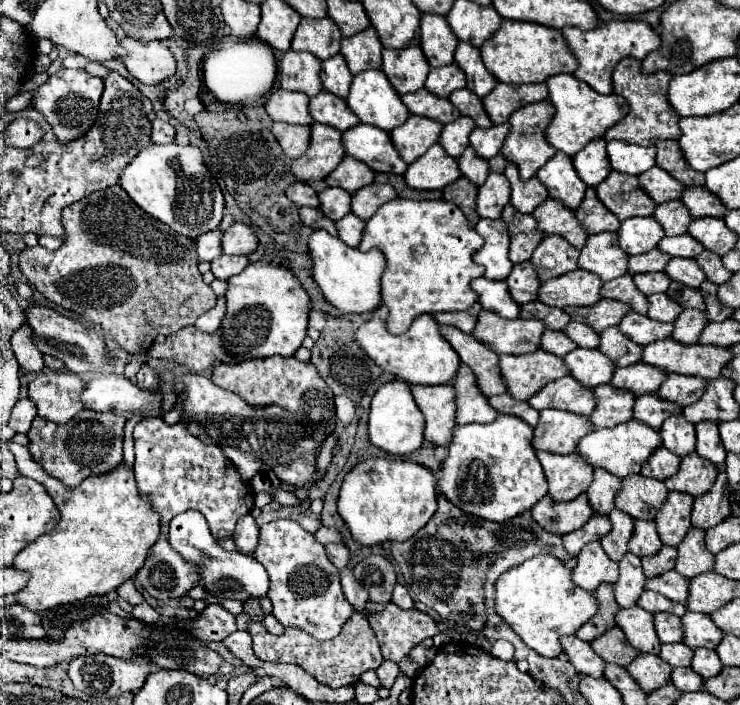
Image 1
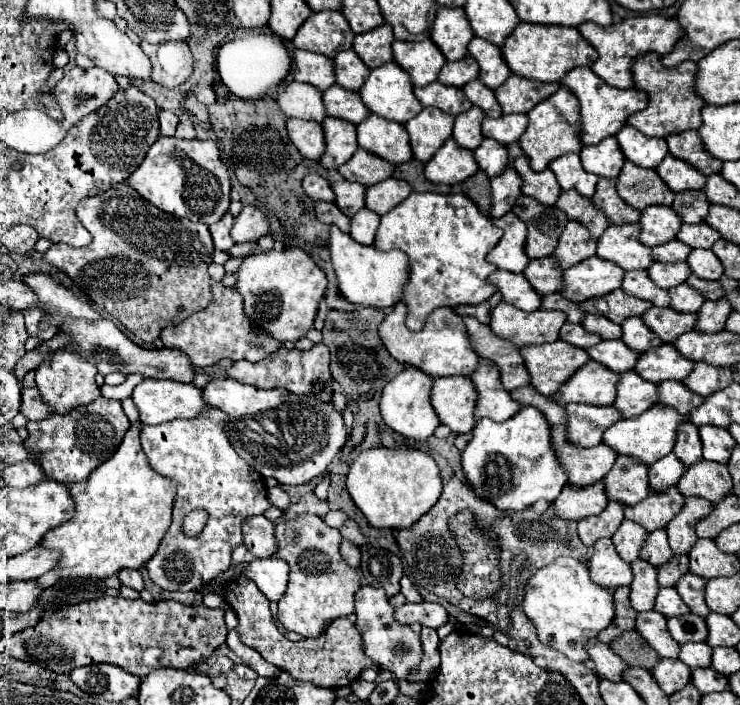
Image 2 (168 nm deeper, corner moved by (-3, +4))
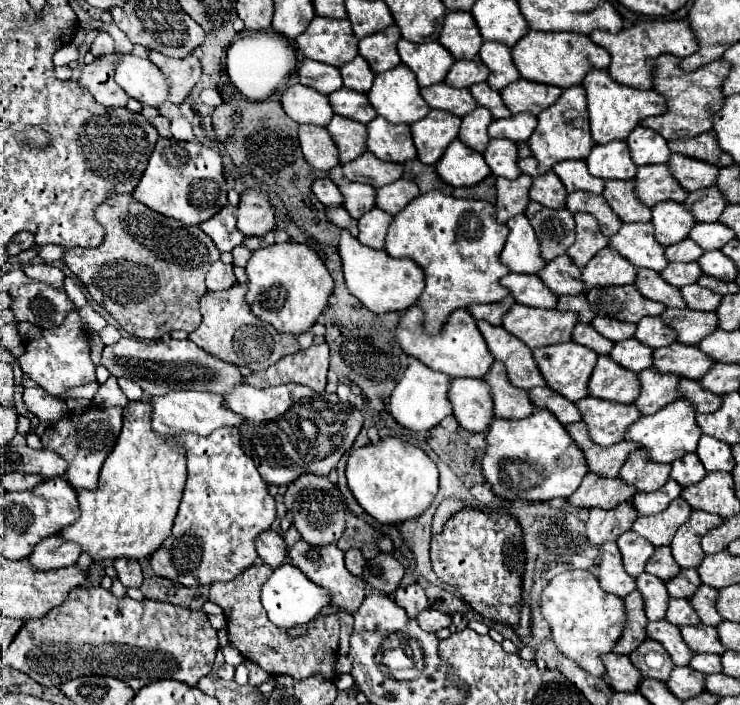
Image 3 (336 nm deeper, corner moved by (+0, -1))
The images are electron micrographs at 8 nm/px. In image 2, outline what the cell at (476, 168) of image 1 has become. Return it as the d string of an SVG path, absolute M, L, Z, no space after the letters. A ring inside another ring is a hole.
M483 139L483 143L473 151L473 155L479 169L485 171L487 177L495 177L507 167L507 149L491 139Z

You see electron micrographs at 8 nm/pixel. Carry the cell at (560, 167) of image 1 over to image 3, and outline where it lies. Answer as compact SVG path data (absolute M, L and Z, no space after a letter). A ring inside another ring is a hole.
M564 160L564 162L558 162L552 170L558 174L558 178L562 180L568 192L584 190L584 192L602 194L606 184L602 178L596 178L588 172L588 166L584 160Z

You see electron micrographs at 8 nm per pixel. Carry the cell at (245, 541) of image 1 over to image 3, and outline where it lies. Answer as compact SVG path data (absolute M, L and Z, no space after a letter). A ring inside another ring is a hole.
M272 530L260 534L256 542L256 550L258 550L258 556L272 568L278 568L286 558L286 542L280 534Z

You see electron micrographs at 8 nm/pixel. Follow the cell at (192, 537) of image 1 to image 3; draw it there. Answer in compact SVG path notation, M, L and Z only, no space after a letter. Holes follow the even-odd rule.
M282 564L274 570L272 578L262 586L262 604L268 612L270 622L274 622L280 628L292 628L302 626L314 620L322 608L326 608L332 600L332 594L328 590L322 590L312 580L308 580L296 566Z

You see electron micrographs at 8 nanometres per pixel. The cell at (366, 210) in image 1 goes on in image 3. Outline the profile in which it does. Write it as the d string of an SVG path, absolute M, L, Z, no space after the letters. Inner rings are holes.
M396 180L392 184L386 184L382 188L378 188L378 196L376 196L376 206L380 210L386 210L388 214L396 216L402 208L408 206L410 200L414 200L418 196L418 186L410 180Z

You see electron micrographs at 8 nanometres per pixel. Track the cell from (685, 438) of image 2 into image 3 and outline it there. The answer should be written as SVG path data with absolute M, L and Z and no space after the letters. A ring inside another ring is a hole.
M686 454L684 458L672 462L670 478L674 478L682 488L700 482L704 476L706 476L706 470L704 470L702 462L698 462L696 454Z

